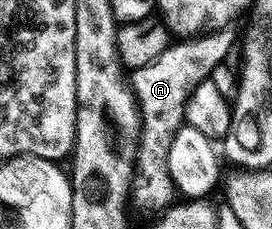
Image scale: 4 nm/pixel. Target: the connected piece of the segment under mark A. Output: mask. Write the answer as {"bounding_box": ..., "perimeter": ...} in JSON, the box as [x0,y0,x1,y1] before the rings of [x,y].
{"bounding_box":[130,27,238,210],"perimeter":[[[231,27],[219,28],[216,32],[201,34],[195,38],[184,38],[169,43],[168,49],[154,62],[130,72],[130,87],[136,95],[136,106],[140,109],[140,149],[136,151],[134,165],[135,180],[130,196],[140,208],[164,210],[173,203],[174,183],[168,169],[168,155],[176,132],[185,127],[184,111],[196,87],[206,79],[220,63],[229,59],[232,47],[237,47],[238,36]]]}

